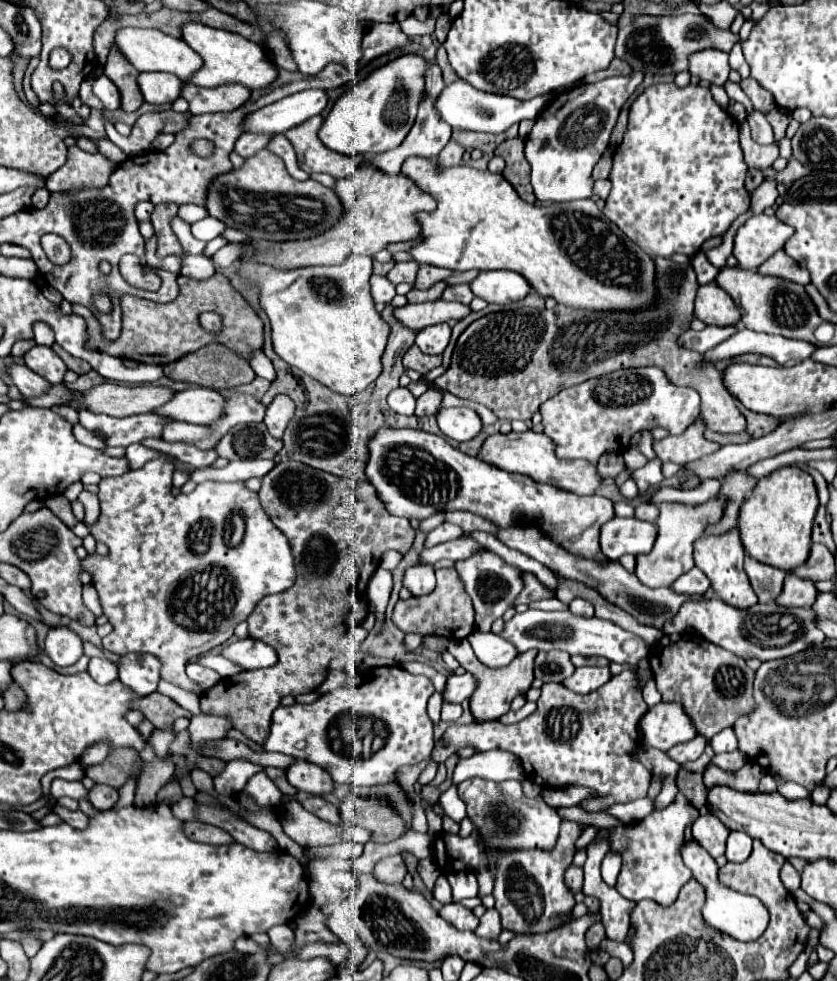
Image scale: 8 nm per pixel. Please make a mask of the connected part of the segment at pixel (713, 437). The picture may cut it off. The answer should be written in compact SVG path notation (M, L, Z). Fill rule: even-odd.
M707 429L705 431L705 437L708 438L710 441L714 441L717 443L720 443L721 446L735 443L746 443L746 441L750 441L752 437L748 435L748 433L739 433L739 434L719 434L713 431L710 431L710 429ZM707 434L709 437L707 437Z

